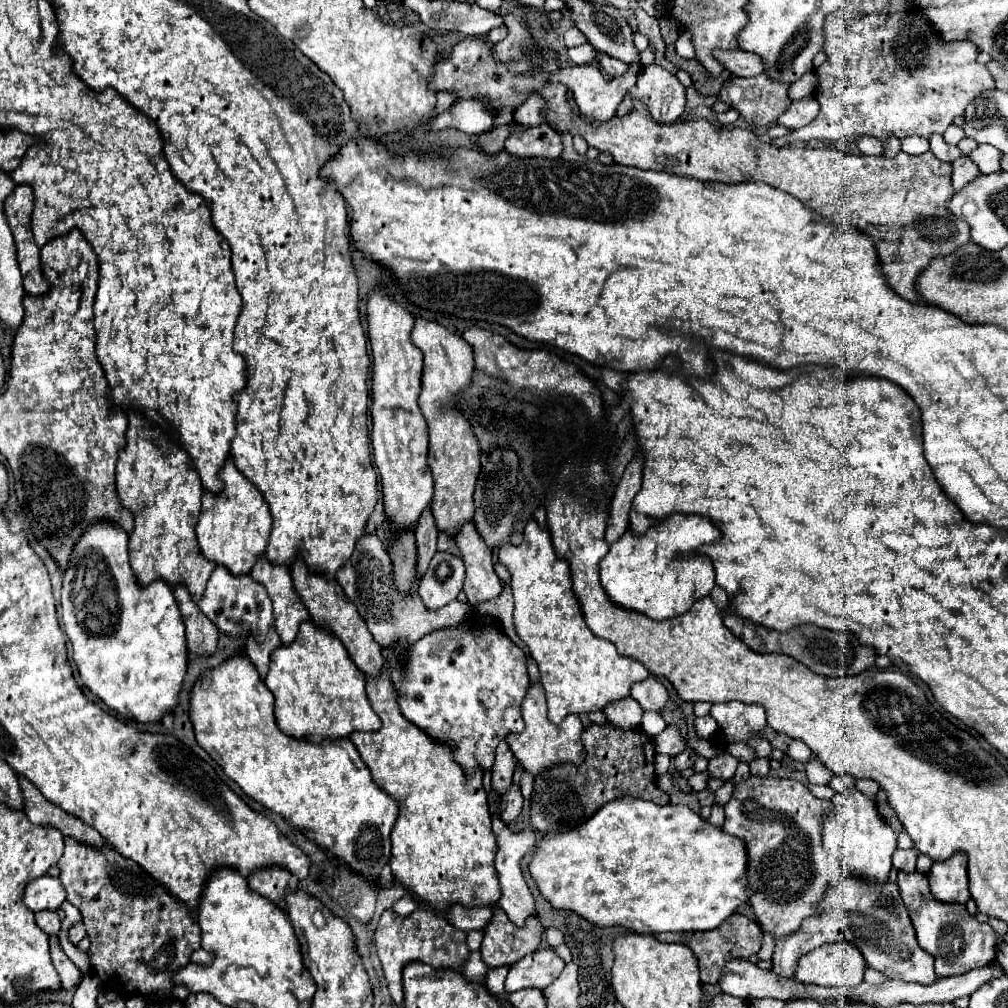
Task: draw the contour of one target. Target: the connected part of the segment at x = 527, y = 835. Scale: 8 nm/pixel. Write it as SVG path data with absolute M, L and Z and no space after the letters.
M498 814L492 816L492 824L494 824L494 834L498 840L498 854L496 854L496 872L500 878L500 888L502 888L502 900L498 902L498 906L506 912L506 916L516 924L516 926L524 926L524 922L530 916L536 916L536 906L534 906L534 896L524 880L524 874L520 870L520 860L522 856L534 848L536 844L537 831L532 827L514 833L502 820Z

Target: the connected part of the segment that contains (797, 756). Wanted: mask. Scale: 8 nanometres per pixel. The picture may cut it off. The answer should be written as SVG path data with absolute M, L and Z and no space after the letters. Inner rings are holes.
M792 740L788 756L790 756L792 760L798 760L798 762L806 764L806 762L812 758L812 750L810 750L804 742L800 742L800 740Z

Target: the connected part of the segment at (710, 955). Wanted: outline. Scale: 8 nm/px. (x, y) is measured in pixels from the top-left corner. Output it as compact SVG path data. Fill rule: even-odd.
M736 914L736 916L730 916L730 920L724 920L718 928L714 928L710 932L682 932L678 942L692 948L692 952L696 954L698 966L700 966L700 980L704 984L718 984L718 980L726 972L724 970L726 962L748 960L752 954L758 954L758 950L762 946L762 930L756 922L748 920L742 914Z

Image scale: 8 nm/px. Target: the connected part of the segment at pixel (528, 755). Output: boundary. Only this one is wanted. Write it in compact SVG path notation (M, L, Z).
M532 684L524 702L522 702L522 718L524 718L524 732L522 734L512 734L506 738L506 744L514 752L516 760L520 766L530 772L532 776L538 776L538 772L560 764L560 762L572 762L572 764L582 764L586 758L586 750L582 746L582 732L584 726L576 714L568 715L562 724L552 724L548 720L548 708L546 708L546 696L542 684Z

